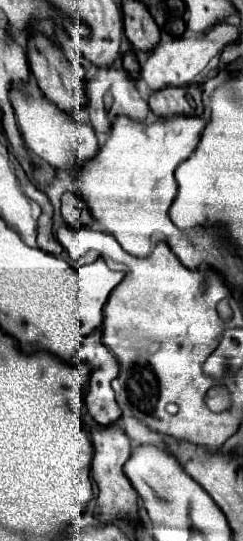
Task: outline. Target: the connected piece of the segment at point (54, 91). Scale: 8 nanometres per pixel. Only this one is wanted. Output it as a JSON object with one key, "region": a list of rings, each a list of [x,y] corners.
{"region":[[[34,33],[28,41],[28,65],[30,71],[38,83],[38,89],[42,95],[46,95],[46,99],[54,101],[54,105],[62,107],[64,113],[76,115],[82,113],[86,109],[86,89],[82,85],[82,77],[80,75],[72,75],[72,69],[68,67],[68,61],[64,57],[64,53],[42,33]]]}

